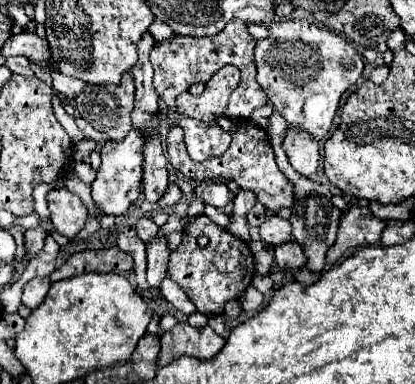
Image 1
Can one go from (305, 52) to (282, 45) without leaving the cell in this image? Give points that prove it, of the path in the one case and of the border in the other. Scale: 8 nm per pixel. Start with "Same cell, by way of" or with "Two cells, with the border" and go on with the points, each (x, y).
Same cell, by way of (293, 51)

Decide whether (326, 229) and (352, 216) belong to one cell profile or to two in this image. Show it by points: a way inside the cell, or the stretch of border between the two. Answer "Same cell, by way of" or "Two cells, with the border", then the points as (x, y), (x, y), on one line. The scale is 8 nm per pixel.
Two cells, with the border (327, 267), (326, 254), (327, 251), (330, 250), (330, 248), (335, 244), (338, 231), (338, 224), (342, 212)

